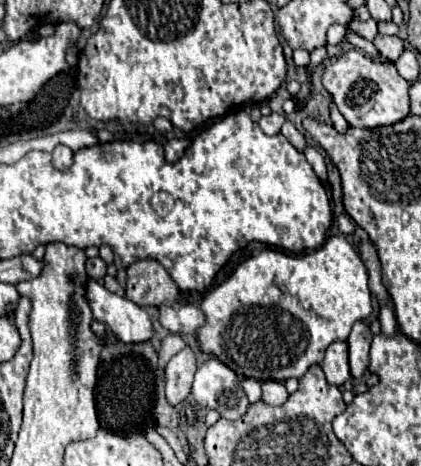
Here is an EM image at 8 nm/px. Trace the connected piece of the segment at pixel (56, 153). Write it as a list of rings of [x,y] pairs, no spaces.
[[[58,145],[54,151],[52,151],[52,163],[56,169],[68,169],[72,165],[72,149],[64,147],[64,145]]]

